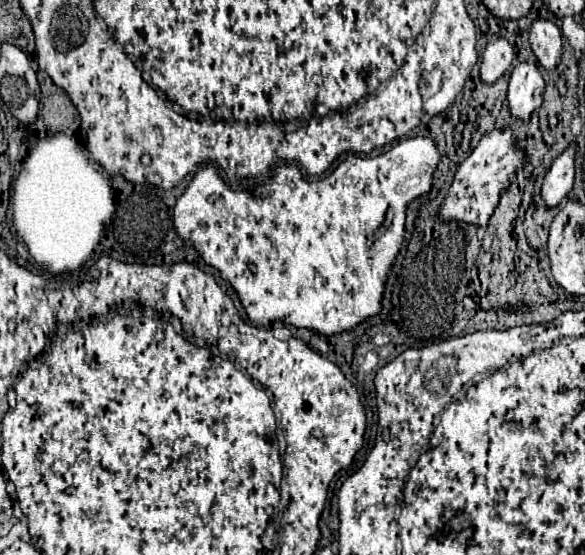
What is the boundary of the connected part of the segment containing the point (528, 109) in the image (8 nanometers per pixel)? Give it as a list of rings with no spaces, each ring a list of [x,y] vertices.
[[[522,62],[518,64],[508,82],[508,108],[514,118],[528,122],[530,116],[540,108],[544,94],[544,80],[536,64]]]

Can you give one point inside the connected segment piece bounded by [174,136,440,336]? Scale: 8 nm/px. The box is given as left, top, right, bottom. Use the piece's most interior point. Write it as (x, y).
(316, 255)

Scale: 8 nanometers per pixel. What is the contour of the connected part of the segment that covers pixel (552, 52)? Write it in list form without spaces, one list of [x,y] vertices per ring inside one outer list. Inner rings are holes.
[[[536,20],[530,30],[530,48],[546,70],[554,70],[562,56],[562,36],[550,20]]]

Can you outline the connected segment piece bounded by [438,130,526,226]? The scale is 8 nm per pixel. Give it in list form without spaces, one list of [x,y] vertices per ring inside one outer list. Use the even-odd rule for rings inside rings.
[[[494,130],[486,134],[474,152],[460,164],[456,178],[438,210],[442,222],[464,222],[474,226],[486,226],[494,208],[498,206],[502,190],[512,182],[514,172],[524,166],[524,152],[512,144],[510,130]]]

